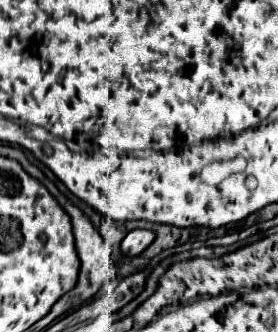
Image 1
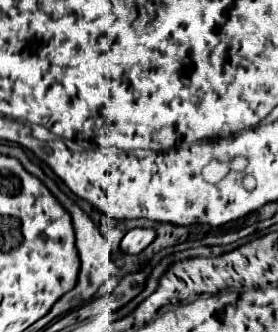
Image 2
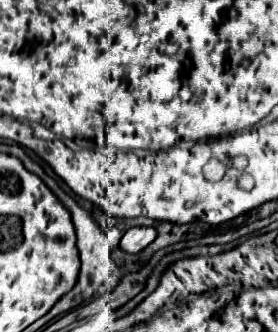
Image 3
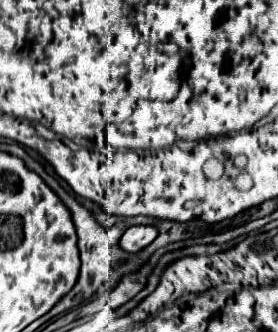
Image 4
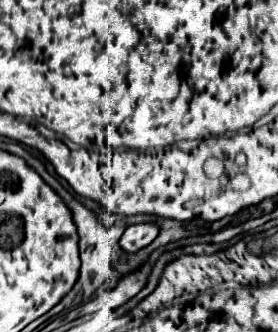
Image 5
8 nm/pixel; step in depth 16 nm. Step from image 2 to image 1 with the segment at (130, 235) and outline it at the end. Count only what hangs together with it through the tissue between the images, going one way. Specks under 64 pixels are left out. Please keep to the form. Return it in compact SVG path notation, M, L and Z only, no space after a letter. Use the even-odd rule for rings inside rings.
M138 228L130 230L122 240L122 252L130 254L130 256L136 256L144 248L148 248L154 242L154 238L156 238L156 234L152 230L138 230Z

